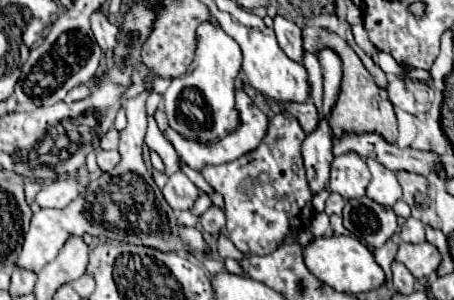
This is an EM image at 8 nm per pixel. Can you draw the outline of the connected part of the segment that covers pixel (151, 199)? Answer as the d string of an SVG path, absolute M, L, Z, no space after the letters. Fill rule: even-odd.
M145 91L125 103L125 113L129 123L125 131L121 131L121 141L119 141L121 161L117 163L117 167L111 173L105 173L97 181L89 183L83 189L83 193L65 209L61 211L41 209L39 213L35 213L31 219L31 227L25 235L23 251L19 255L17 265L39 273L49 261L57 257L59 249L65 245L65 241L71 235L83 237L85 233L91 233L93 237L101 237L101 239L117 239L117 241L127 241L135 245L147 245L163 253L183 253L187 257L211 255L211 249L207 247L201 231L197 231L195 227L177 225L175 211L163 199L159 187L155 185L151 177L149 167L145 165L145 159L143 159L143 147L145 147L143 139L147 133L145 99L149 93L151 91ZM115 195L121 201L113 201Z

